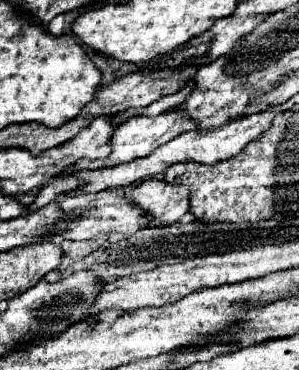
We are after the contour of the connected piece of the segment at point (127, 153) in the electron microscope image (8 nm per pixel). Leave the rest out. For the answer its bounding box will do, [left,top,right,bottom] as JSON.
[77,112,185,170]

